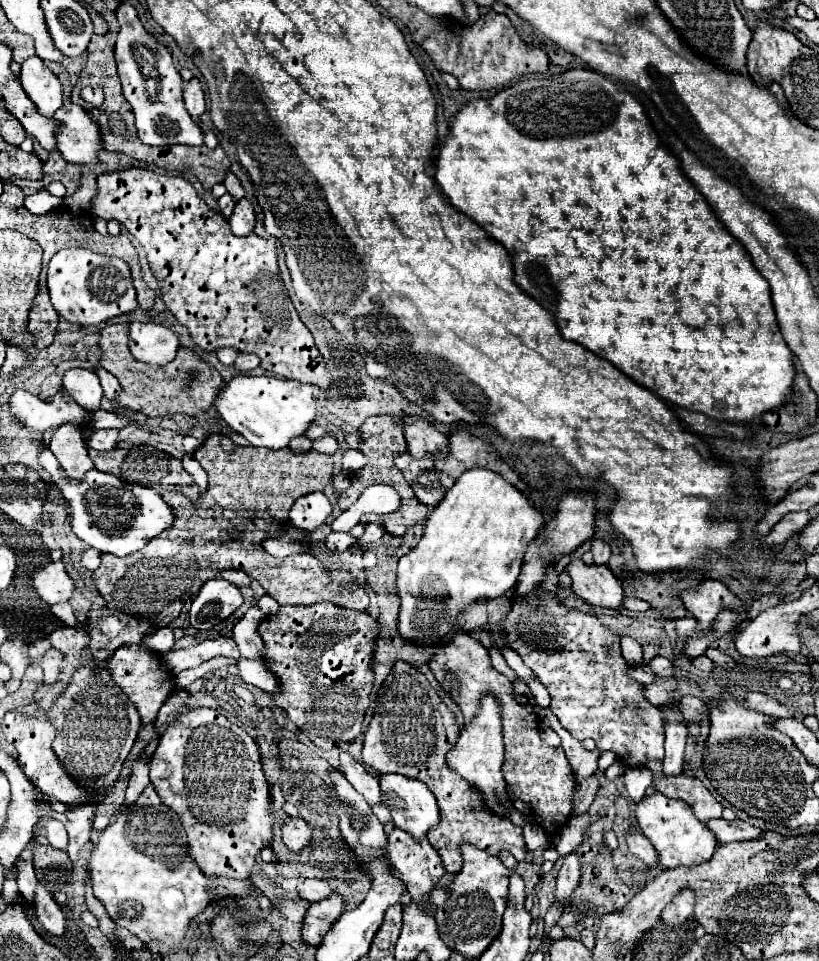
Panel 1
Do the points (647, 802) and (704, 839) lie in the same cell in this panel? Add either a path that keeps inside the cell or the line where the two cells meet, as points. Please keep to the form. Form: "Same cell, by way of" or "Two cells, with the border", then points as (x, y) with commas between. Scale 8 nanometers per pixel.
Same cell, by way of (670, 811), (703, 837)

